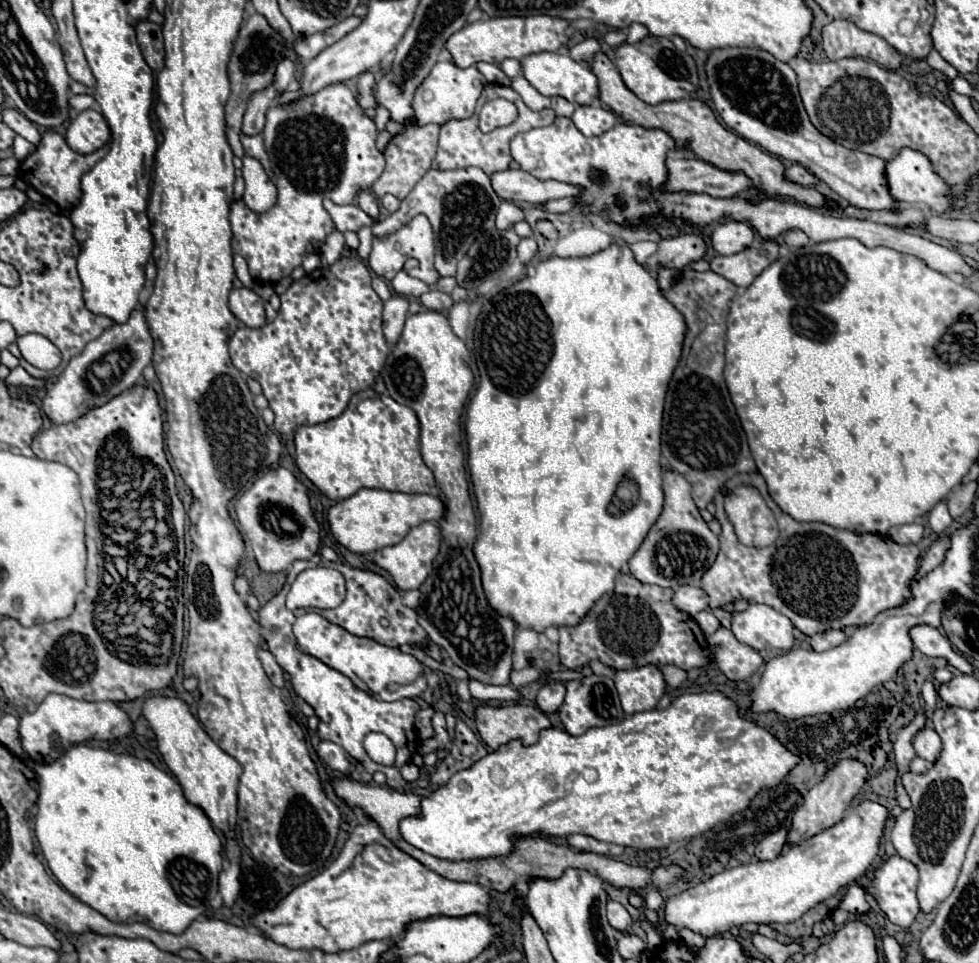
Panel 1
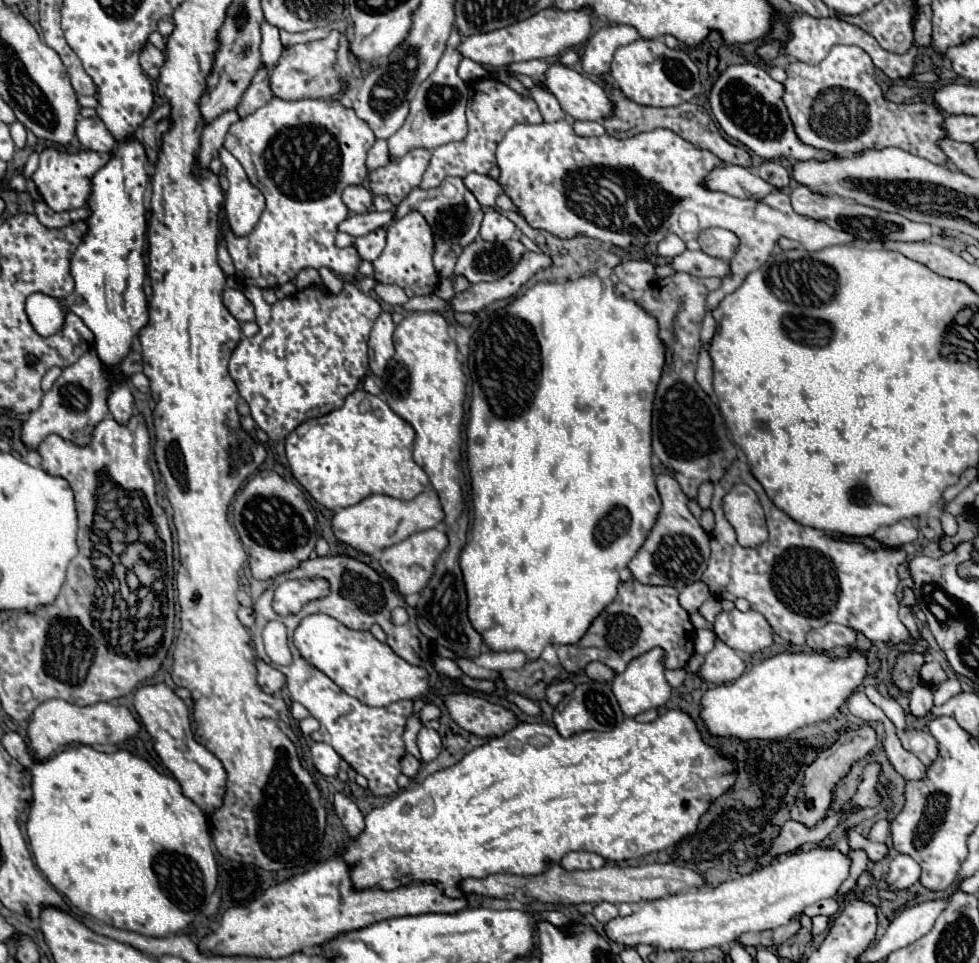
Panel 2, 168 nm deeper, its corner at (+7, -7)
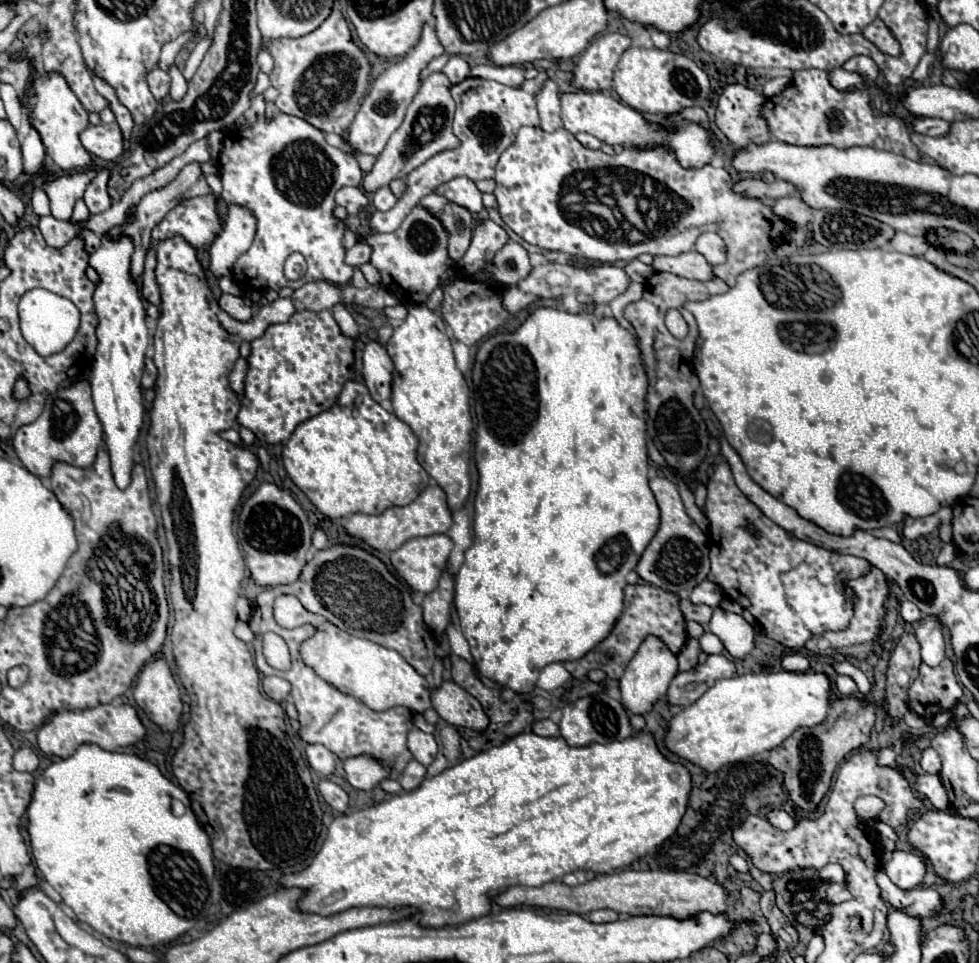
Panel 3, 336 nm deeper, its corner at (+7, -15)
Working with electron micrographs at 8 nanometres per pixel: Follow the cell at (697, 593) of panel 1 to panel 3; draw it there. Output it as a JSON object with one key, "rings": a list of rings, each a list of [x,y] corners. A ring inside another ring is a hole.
{"rings":[[[710,580],[700,582],[700,584],[690,592],[690,602],[694,602],[694,604],[706,604],[706,606],[716,608],[722,600],[724,600],[722,588],[720,588],[718,584],[710,582]]]}

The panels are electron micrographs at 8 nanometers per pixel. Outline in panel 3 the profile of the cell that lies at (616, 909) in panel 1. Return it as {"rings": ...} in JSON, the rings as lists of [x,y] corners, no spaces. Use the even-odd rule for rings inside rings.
{"rings":[[[594,910],[594,912],[590,912],[588,914],[588,918],[590,918],[590,922],[614,922],[614,920],[618,920],[618,914],[614,912],[614,910]]]}

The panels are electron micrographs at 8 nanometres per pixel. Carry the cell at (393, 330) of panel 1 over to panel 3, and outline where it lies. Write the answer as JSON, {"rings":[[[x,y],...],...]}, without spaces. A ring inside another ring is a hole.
{"rings":[[[376,340],[368,342],[362,356],[362,376],[364,384],[368,386],[372,398],[380,404],[382,400],[388,400],[392,394],[392,360],[386,354],[384,346]]]}

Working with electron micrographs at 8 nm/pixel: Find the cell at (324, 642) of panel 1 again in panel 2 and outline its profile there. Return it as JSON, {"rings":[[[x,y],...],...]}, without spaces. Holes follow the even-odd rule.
{"rings":[[[328,614],[306,616],[294,630],[294,646],[300,650],[304,660],[366,706],[388,706],[400,700],[416,700],[428,688],[428,672],[424,668],[408,664],[370,632],[350,630]]]}

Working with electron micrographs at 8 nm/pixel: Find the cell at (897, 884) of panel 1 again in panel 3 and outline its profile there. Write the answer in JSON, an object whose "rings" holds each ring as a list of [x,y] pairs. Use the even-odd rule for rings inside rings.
{"rings":[[[894,850],[890,862],[884,866],[888,878],[904,888],[916,888],[918,884],[922,884],[922,878],[926,874],[926,860],[920,854],[914,852],[902,852],[902,850]]]}

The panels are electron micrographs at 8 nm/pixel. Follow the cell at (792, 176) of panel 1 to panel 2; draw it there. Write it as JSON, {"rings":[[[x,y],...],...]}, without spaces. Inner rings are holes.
{"rings":[[[764,162],[762,166],[756,168],[756,174],[766,180],[768,184],[772,184],[776,190],[786,190],[790,186],[790,172],[780,166],[778,162]]]}

